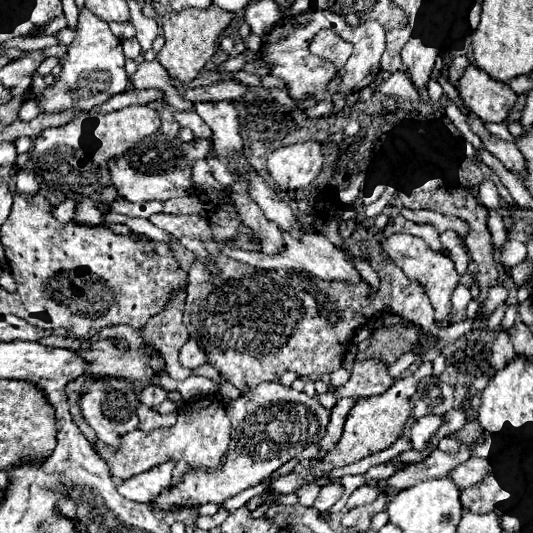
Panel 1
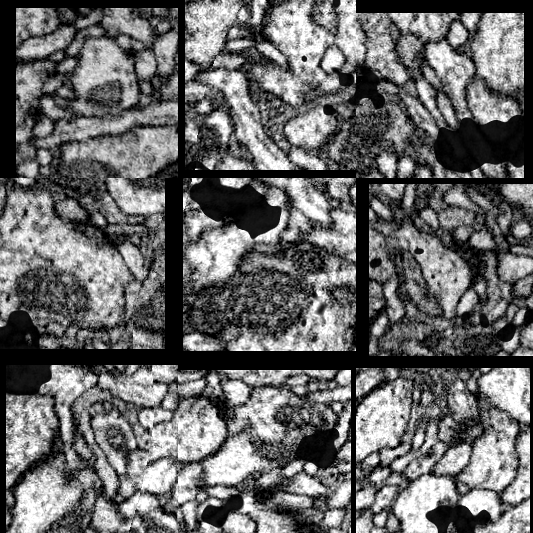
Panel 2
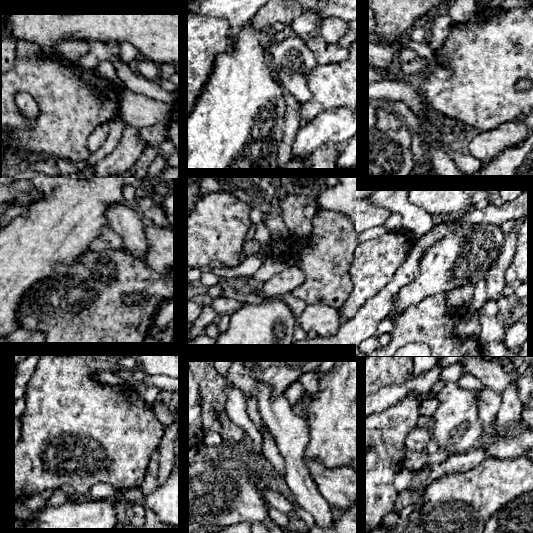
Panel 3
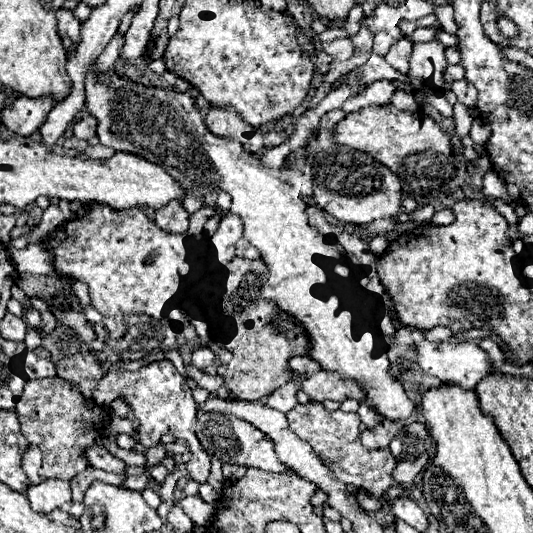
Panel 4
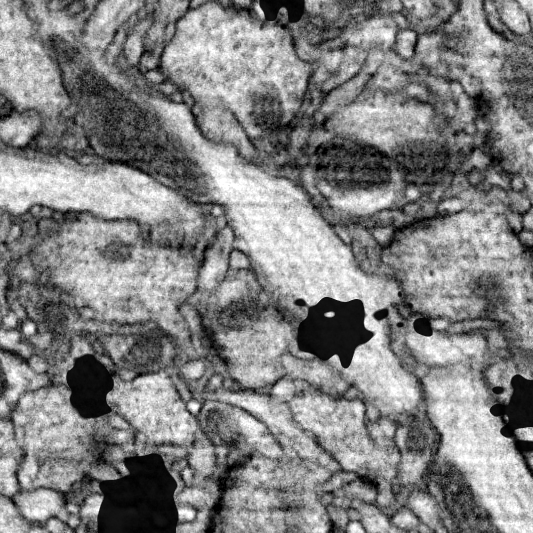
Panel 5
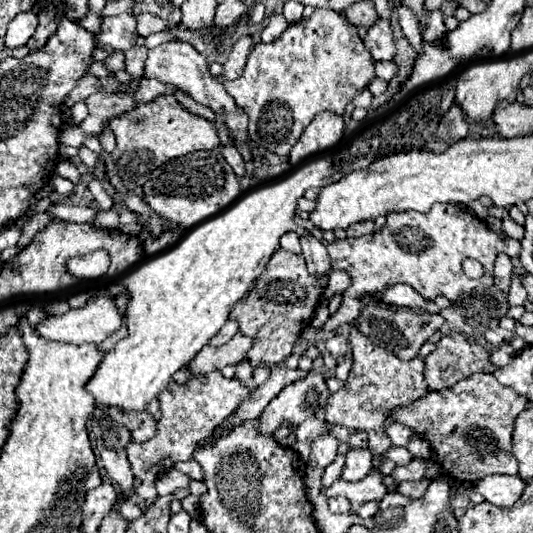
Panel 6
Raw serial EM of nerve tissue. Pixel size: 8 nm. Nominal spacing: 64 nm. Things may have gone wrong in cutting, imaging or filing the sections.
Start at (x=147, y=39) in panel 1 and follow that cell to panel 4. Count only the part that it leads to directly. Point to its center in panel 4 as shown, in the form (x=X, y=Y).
(x=374, y=68)

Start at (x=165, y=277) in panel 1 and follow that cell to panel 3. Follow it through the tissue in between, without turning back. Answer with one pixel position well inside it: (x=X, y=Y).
(x=77, y=432)

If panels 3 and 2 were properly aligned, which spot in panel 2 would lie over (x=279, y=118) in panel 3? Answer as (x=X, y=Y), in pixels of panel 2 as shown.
(x=100, y=490)

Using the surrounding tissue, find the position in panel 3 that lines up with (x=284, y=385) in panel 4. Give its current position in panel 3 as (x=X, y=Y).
(x=418, y=207)

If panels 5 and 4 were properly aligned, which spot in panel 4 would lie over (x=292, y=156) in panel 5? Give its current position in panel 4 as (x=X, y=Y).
(x=297, y=146)

